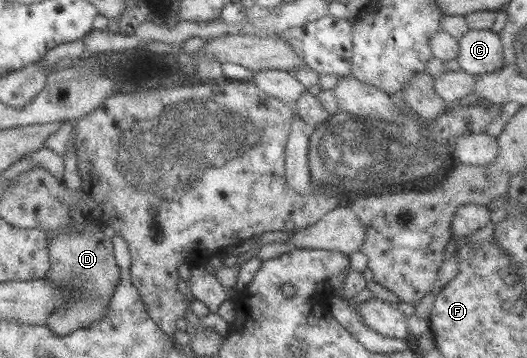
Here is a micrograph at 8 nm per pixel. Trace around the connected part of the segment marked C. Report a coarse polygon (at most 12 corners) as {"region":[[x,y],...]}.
{"region":[[467,30],[457,61],[479,76],[503,65],[499,34]]}

